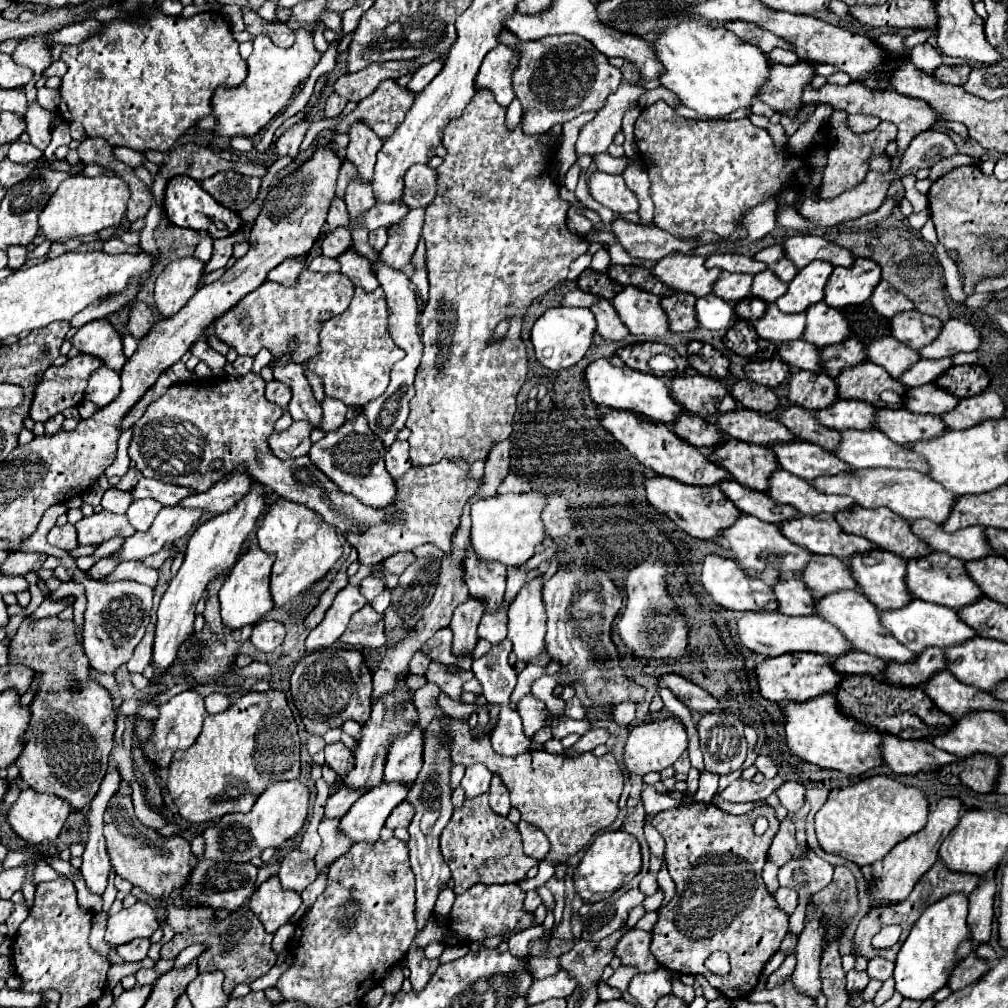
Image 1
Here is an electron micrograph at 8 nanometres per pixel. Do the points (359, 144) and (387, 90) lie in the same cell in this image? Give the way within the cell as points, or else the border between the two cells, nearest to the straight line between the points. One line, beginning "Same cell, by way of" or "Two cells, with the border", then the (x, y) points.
Two cells, with the border (345, 134), (348, 131), (349, 125), (353, 124), (353, 121), (367, 121), (367, 123), (371, 125), (372, 130), (374, 130), (374, 132), (383, 141)

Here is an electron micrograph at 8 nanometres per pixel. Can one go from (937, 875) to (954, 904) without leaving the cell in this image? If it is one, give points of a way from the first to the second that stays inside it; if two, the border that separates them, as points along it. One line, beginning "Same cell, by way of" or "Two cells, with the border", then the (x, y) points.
Two cells, with the border (909, 934), (918, 918), (922, 916), (922, 912), (928, 906), (939, 902), (950, 894), (960, 893), (965, 894), (967, 897)

